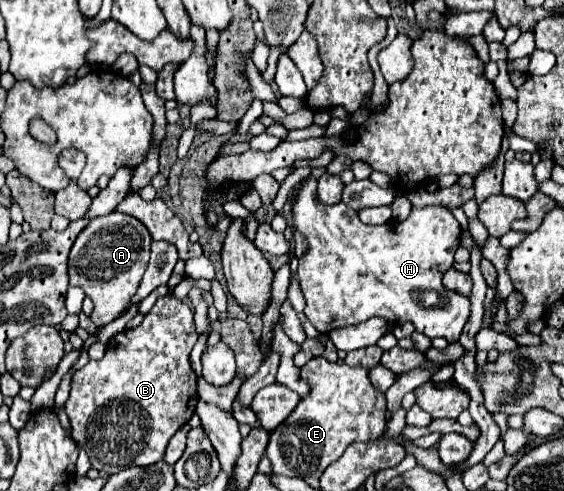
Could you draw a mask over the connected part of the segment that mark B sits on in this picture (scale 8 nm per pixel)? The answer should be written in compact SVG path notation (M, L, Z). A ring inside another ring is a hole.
M169 291L165 297L155 301L139 327L125 329L109 339L105 357L101 361L89 361L83 369L73 373L65 411L71 421L73 439L85 449L91 465L97 471L113 475L129 465L147 467L163 459L169 437L173 437L173 433L195 413L197 375L189 363L195 343L197 329L193 323L193 311L187 307L187 303L175 299L173 291Z

